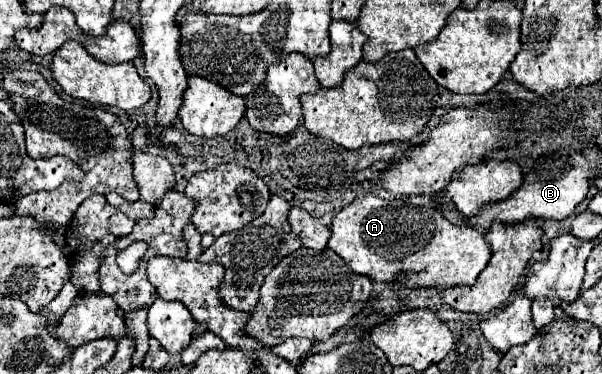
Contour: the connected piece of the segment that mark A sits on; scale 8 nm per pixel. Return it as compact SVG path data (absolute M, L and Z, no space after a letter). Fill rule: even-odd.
M363 194L361 198L355 198L333 218L331 238L327 246L335 254L339 254L355 274L363 274L375 282L387 284L391 284L393 280L401 280L405 288L447 290L459 284L473 284L491 258L491 250L489 244L483 240L483 232L467 224L451 224L437 212L433 202L427 200L427 204L415 206L405 200L383 200L375 194Z

